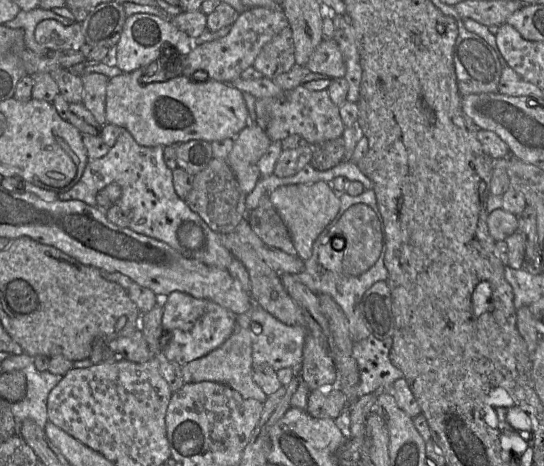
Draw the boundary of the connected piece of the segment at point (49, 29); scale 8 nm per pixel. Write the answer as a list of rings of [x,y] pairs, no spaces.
[[[43,20],[35,28],[38,44],[50,50],[79,51],[85,44],[80,23],[64,26],[55,20]]]

